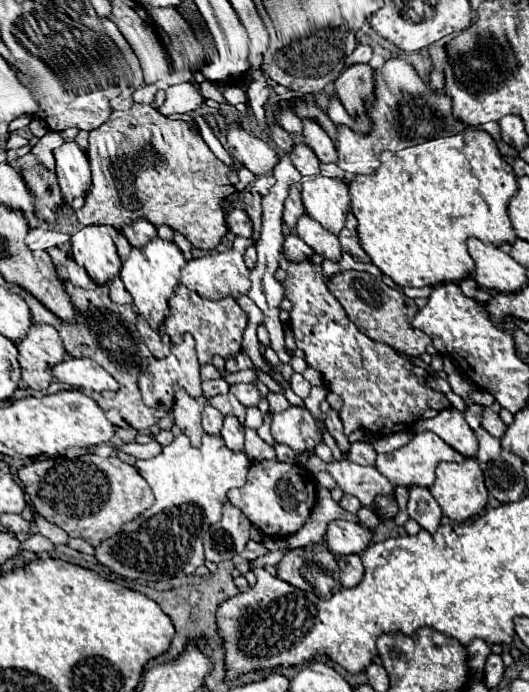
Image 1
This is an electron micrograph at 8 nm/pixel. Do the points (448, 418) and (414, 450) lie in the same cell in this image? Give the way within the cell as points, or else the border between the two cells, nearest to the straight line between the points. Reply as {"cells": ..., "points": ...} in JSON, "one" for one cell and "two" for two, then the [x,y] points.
{"cells":"two","points":[[414,432],[431,430],[442,438],[447,445],[452,446],[454,450],[467,456],[467,458]]}

